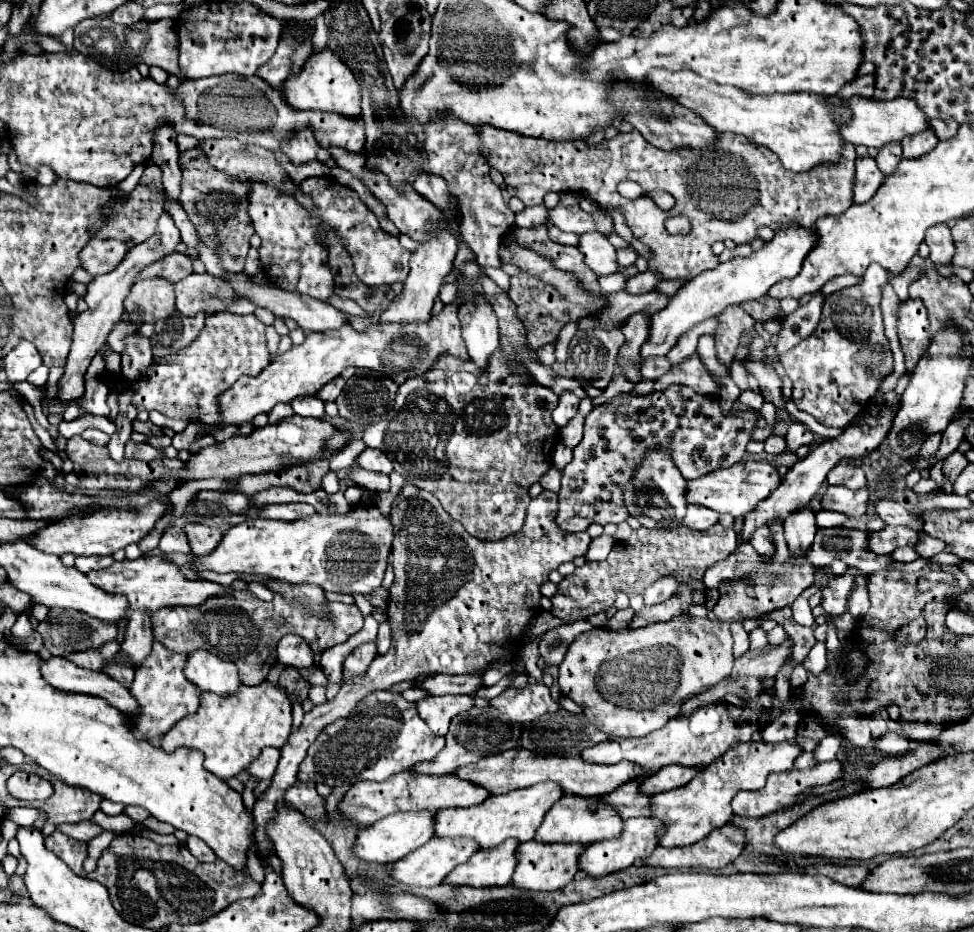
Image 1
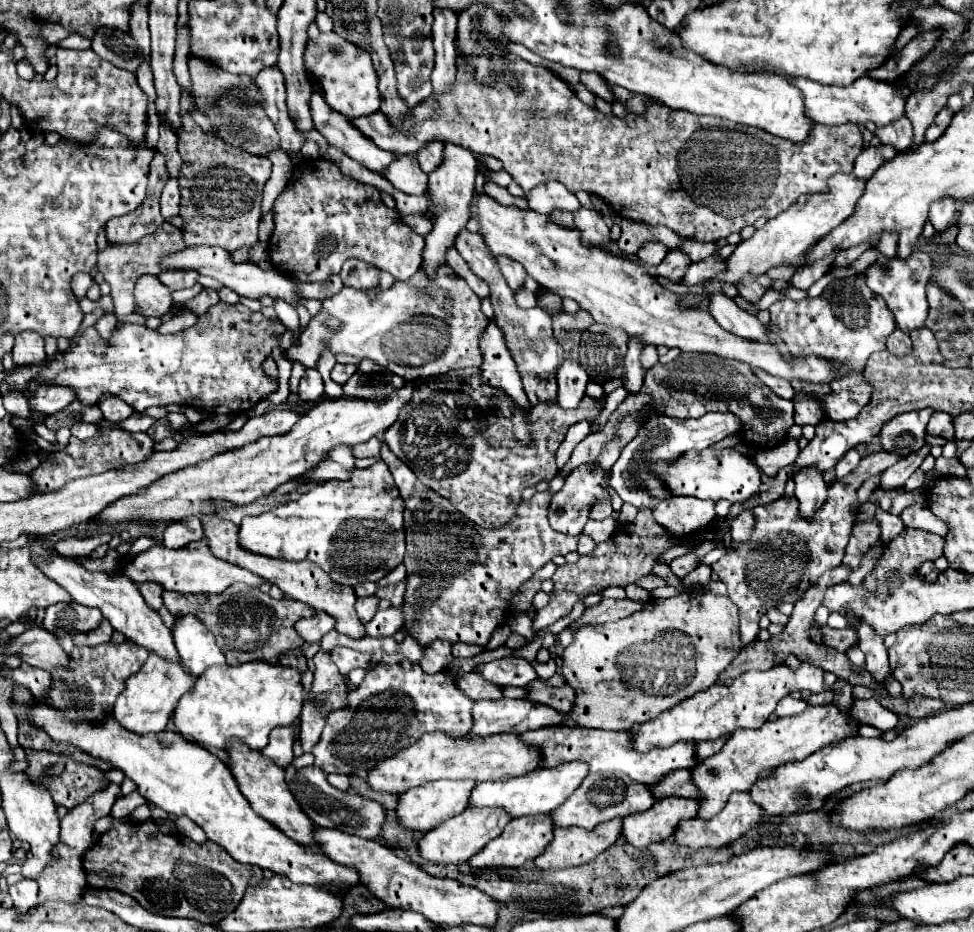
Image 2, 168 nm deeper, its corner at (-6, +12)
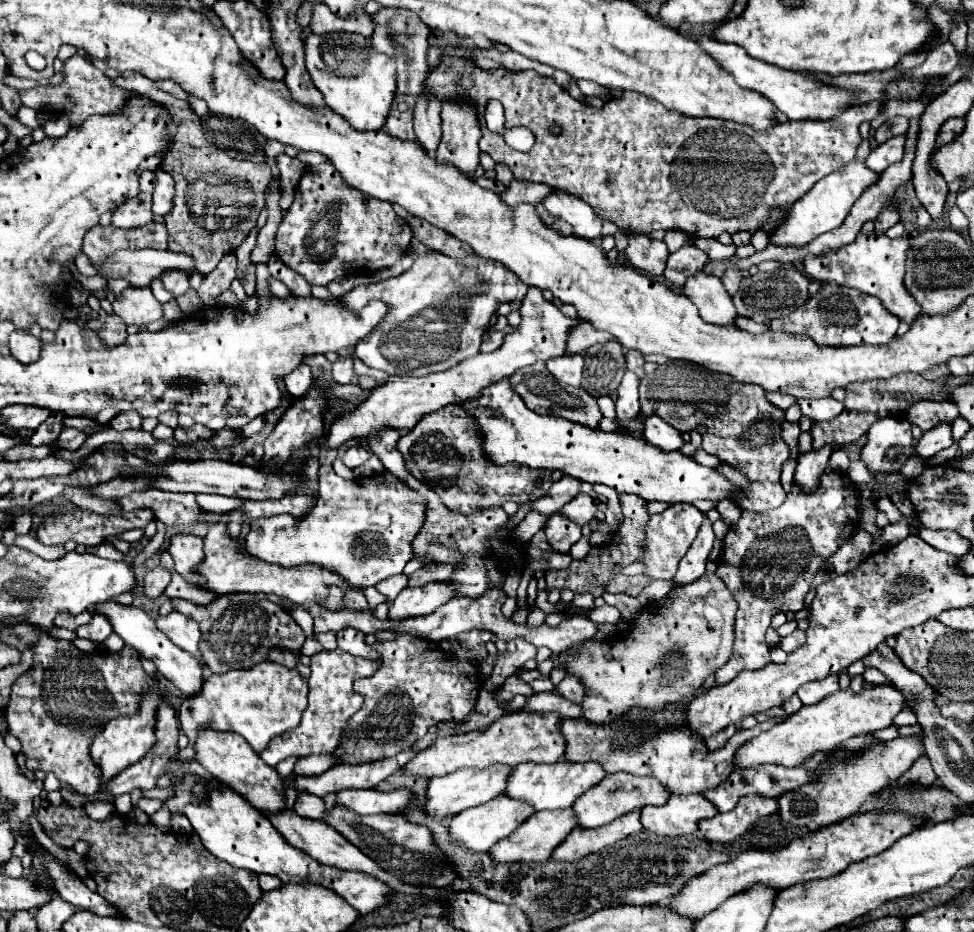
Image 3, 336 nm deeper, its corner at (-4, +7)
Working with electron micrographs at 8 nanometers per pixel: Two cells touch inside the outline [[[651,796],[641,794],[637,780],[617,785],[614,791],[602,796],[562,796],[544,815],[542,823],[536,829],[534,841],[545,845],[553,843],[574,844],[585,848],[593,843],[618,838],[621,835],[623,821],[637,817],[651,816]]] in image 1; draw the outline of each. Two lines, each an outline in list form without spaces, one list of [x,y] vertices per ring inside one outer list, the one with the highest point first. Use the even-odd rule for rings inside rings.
[[[637,780],[617,785],[613,792],[605,793],[605,795],[601,796],[601,799],[606,805],[616,809],[623,821],[651,816],[651,796],[640,793]]]
[[[562,796],[544,815],[536,829],[534,841],[545,845],[553,843],[574,844],[585,848],[593,843],[618,838],[621,835],[623,820],[616,809],[606,805],[601,796]]]

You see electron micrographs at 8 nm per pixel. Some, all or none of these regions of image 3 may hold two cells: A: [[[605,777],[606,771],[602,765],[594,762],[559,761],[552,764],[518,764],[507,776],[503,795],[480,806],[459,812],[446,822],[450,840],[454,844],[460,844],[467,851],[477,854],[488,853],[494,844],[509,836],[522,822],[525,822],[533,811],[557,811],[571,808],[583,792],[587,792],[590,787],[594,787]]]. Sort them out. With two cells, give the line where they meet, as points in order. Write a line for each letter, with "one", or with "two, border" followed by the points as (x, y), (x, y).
A: two, border (503, 795), (524, 802), (533, 810)

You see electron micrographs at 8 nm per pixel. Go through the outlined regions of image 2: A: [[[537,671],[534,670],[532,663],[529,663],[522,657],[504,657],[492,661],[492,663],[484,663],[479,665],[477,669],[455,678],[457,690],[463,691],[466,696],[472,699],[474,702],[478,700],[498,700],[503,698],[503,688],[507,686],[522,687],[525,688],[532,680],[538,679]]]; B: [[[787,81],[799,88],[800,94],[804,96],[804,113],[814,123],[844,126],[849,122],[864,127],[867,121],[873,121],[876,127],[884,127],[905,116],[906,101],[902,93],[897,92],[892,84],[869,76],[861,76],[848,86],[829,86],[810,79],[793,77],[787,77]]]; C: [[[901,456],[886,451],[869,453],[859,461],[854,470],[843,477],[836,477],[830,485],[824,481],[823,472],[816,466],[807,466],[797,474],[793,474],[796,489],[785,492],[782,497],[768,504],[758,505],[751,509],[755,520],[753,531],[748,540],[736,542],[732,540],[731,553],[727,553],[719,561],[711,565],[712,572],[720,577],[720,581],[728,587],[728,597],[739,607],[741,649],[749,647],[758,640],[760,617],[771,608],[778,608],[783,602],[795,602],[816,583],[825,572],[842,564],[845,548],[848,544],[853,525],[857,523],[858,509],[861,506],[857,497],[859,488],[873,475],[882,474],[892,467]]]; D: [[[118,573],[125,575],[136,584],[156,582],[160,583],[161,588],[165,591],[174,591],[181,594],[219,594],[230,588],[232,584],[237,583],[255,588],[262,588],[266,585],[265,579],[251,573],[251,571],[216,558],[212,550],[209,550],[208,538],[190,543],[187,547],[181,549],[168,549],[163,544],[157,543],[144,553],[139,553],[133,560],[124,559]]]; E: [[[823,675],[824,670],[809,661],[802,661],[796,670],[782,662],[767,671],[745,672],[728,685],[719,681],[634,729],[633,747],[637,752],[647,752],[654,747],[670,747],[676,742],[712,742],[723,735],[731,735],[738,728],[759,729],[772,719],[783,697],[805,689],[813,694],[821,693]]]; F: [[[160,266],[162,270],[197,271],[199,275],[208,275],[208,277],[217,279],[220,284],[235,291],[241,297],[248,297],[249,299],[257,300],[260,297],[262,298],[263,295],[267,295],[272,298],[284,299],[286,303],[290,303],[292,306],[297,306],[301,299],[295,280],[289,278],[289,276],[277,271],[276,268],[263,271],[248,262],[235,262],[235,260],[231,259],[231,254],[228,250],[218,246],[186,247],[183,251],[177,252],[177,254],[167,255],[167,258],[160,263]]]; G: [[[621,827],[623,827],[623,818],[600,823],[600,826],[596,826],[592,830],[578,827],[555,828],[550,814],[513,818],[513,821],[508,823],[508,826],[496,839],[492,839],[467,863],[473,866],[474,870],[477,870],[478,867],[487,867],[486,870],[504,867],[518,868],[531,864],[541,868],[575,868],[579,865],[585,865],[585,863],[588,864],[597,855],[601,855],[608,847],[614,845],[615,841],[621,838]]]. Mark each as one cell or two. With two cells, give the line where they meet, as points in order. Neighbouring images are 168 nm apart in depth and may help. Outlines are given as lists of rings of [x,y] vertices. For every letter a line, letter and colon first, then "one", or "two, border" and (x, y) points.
A: two, border (474, 670), (479, 672), (488, 681), (504, 686)
B: one
C: two, border (828, 485), (823, 504), (810, 517), (805, 517), (799, 511), (794, 492)
D: one
E: one
F: one
G: two, border (555, 828), (552, 831), (552, 840), (532, 863)

